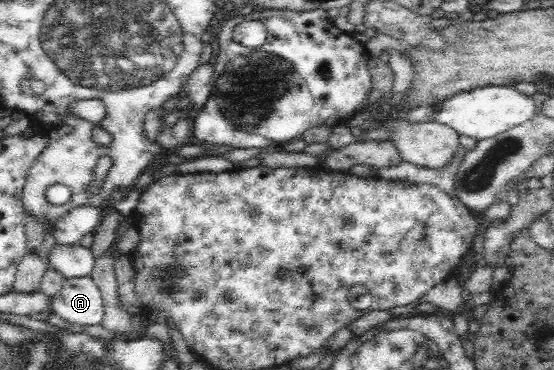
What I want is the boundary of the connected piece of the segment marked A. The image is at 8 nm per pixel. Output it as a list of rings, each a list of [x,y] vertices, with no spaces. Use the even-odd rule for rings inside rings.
[[[91,276],[65,278],[60,293],[50,298],[53,313],[70,325],[98,325],[103,320],[101,291]]]

